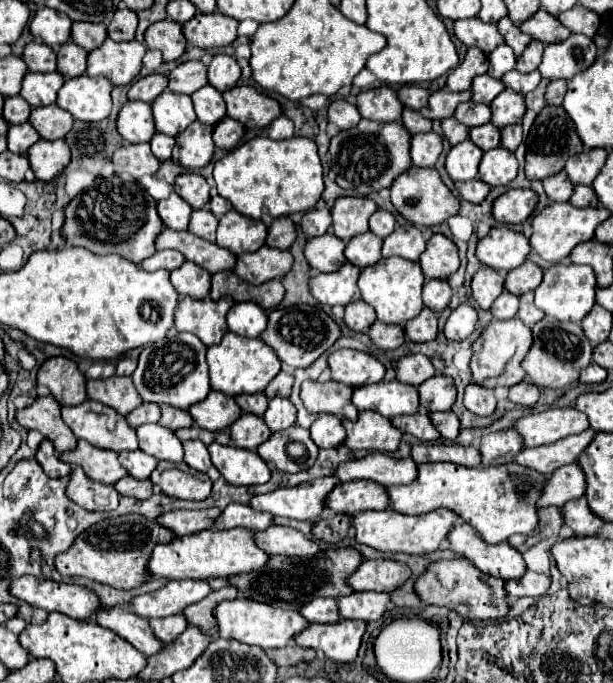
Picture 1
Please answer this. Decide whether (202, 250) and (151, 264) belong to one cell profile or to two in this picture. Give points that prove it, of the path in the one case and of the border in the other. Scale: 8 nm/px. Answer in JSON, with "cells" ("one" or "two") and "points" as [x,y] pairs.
{"cells":"two","points":[[156,251],[166,249],[178,250],[179,252],[181,252],[181,254],[183,254],[183,256],[185,256],[186,261]]}

